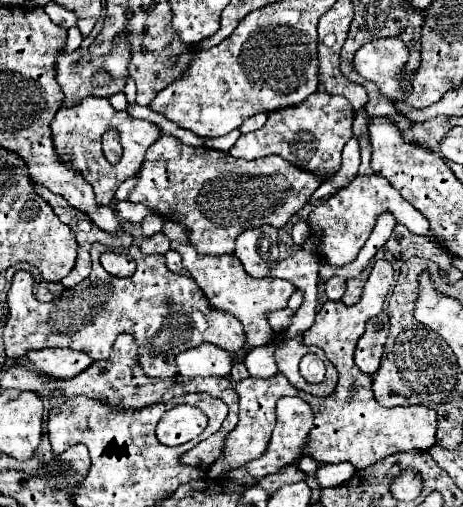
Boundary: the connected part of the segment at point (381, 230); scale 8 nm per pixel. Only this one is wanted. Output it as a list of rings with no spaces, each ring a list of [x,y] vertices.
[[[383,214],[383,216],[377,220],[377,226],[375,226],[373,234],[369,236],[367,244],[363,246],[363,250],[359,252],[359,256],[357,256],[357,260],[355,260],[353,264],[347,264],[345,268],[335,268],[335,266],[329,266],[327,262],[319,260],[319,266],[321,266],[321,268],[319,268],[319,274],[321,274],[321,278],[323,278],[323,280],[329,280],[329,278],[333,278],[333,276],[341,276],[341,278],[345,278],[345,280],[357,278],[357,276],[369,266],[371,258],[379,252],[379,248],[389,240],[393,228],[395,228],[395,218],[393,218],[393,214]]]

